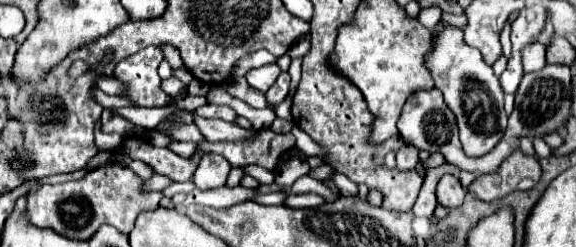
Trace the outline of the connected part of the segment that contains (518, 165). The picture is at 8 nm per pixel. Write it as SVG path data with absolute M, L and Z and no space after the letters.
M515 151L501 169L491 175L477 175L471 183L471 191L481 201L497 201L519 189L533 189L541 179L541 165L537 157L527 157Z

